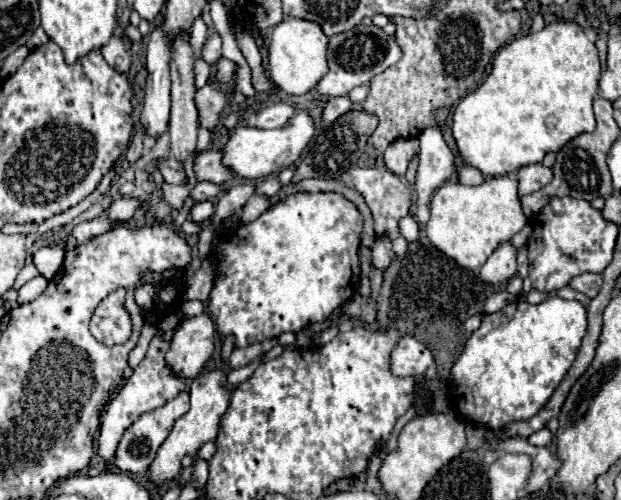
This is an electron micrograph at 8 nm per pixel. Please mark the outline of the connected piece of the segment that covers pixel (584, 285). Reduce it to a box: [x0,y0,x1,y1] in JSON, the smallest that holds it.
[570,273,604,299]

